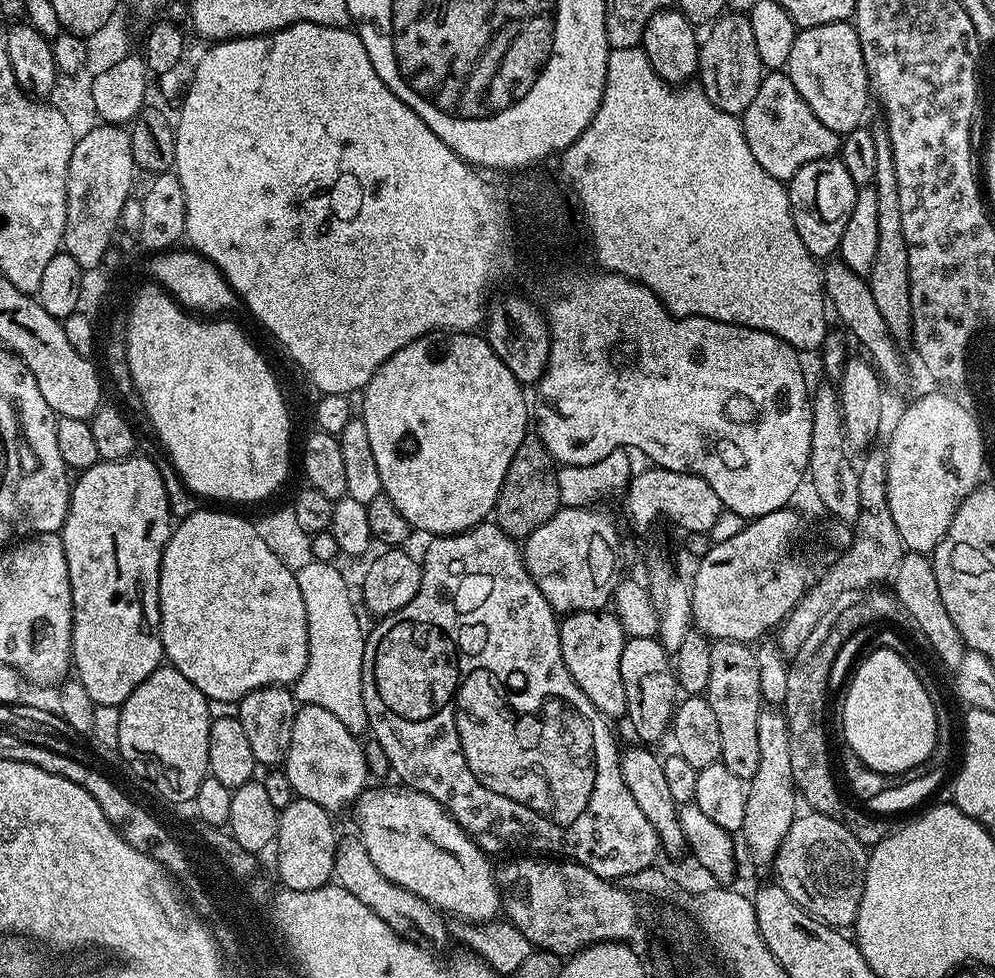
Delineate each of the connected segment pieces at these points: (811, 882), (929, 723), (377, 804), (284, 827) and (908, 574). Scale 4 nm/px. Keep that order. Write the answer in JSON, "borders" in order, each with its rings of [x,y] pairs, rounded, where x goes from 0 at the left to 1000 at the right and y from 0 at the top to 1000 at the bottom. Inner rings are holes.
{"borders":[[[[817,829],[804,832],[796,839],[786,865],[780,871],[776,890],[780,892],[780,902],[790,910],[799,924],[836,948],[855,948],[861,937],[865,922],[865,911],[868,909],[868,892],[871,883],[871,866],[862,861],[862,857],[844,838],[832,836]]],[[[884,663],[870,671],[859,680],[850,699],[852,709],[848,712],[847,760],[858,767],[858,771],[862,771],[862,775],[866,775],[870,783],[883,789],[906,790],[932,782],[941,763],[940,726],[922,684],[917,679],[913,680],[896,663]]],[[[371,804],[362,811],[358,821],[353,823],[352,830],[358,833],[360,858],[368,865],[372,881],[400,906],[420,914],[429,924],[442,929],[443,934],[454,939],[471,943],[489,943],[499,940],[505,928],[503,905],[499,893],[494,892],[491,872],[479,865],[473,855],[467,853],[464,845],[432,812],[424,812],[409,804],[398,806],[377,806]]],[[[295,816],[291,824],[280,827],[281,839],[277,846],[275,872],[277,892],[290,912],[320,910],[335,899],[336,877],[340,854],[334,844],[335,831],[329,830],[320,820]]],[[[910,563],[895,590],[894,601],[909,622],[910,631],[921,637],[922,644],[933,653],[934,661],[941,666],[942,673],[953,682],[953,685],[967,681],[967,673],[971,666],[969,653],[967,648],[963,648],[963,640],[959,640],[959,632],[951,628],[947,607],[943,607],[943,591],[939,591],[936,572],[928,564]]]]}

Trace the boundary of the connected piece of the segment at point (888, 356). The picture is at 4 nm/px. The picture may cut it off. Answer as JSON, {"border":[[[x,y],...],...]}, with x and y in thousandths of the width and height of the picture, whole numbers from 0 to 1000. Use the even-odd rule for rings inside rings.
{"border":[[[843,264],[833,265],[827,271],[826,285],[828,287],[828,302],[835,318],[836,315],[840,318],[841,325],[846,329],[844,331],[854,340],[855,347],[857,349],[860,347],[869,356],[867,359],[876,375],[884,381],[885,390],[892,395],[907,392],[909,389],[909,368],[905,365],[906,353],[894,342],[890,325],[886,325],[886,320],[878,309],[878,301],[874,301],[871,285],[858,280],[858,276],[854,276],[854,272],[847,270]]]}

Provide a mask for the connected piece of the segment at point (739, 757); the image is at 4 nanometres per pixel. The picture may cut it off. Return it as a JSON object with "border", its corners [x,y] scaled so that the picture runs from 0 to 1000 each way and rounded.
{"border":[[[722,654],[717,657],[710,711],[718,725],[718,734],[722,734],[722,747],[726,749],[724,777],[735,790],[751,800],[756,797],[758,787],[762,787],[762,734],[766,717],[760,668],[749,655]]]}

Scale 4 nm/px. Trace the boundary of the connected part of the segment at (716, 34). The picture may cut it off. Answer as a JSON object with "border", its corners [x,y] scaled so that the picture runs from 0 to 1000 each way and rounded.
{"border":[[[747,12],[725,14],[716,21],[711,30],[712,38],[704,41],[703,89],[707,90],[710,100],[730,112],[730,117],[747,120],[749,112],[762,97],[762,88],[768,83],[770,71],[762,59],[762,50],[758,44],[758,31]]]}

